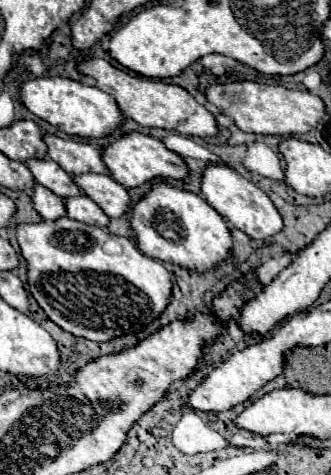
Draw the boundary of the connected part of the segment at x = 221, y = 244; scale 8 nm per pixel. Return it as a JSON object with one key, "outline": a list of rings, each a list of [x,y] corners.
{"outline":[[[164,181],[156,183],[152,191],[134,205],[132,229],[138,235],[138,247],[144,255],[196,273],[216,269],[222,261],[230,259],[232,235],[220,213],[200,195],[176,189]]]}

